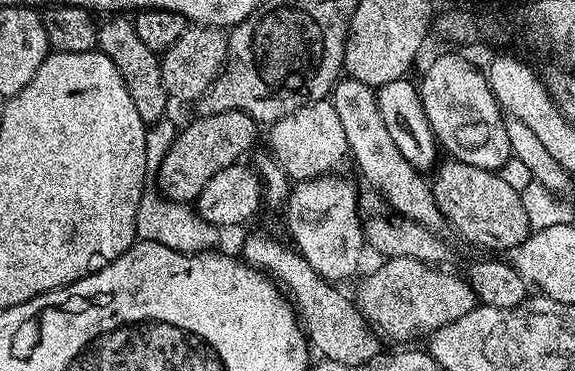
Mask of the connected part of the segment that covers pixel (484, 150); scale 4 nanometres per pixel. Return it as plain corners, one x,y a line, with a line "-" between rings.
449,52
430,62
429,69
419,79
419,91
438,145
444,151
446,148
452,159
485,168
493,174
511,160
511,153
503,109
491,90
490,77
482,69
481,72
471,61

